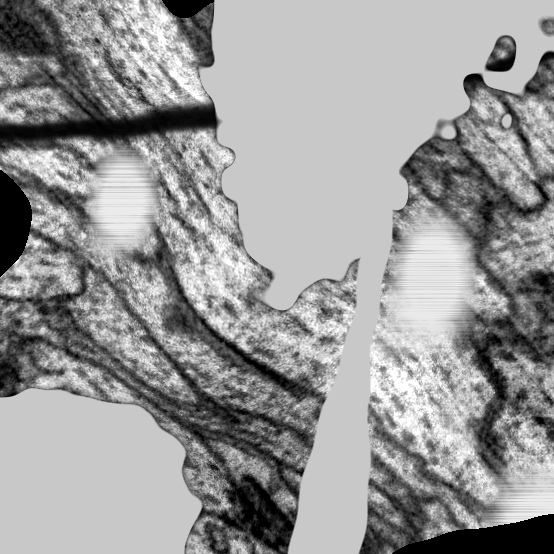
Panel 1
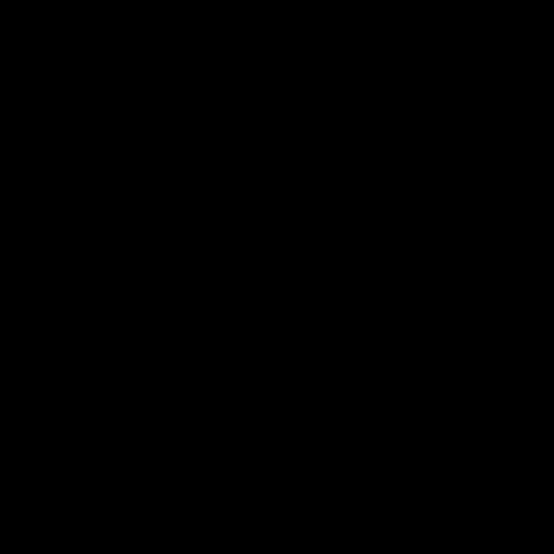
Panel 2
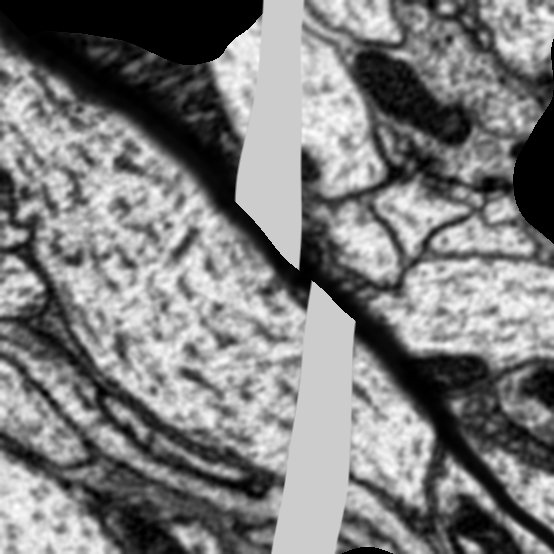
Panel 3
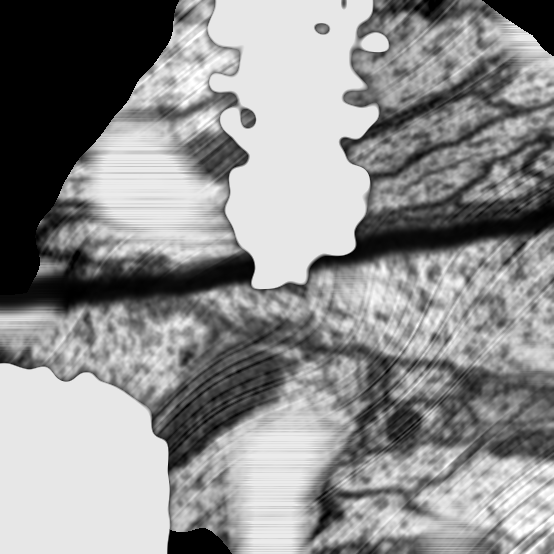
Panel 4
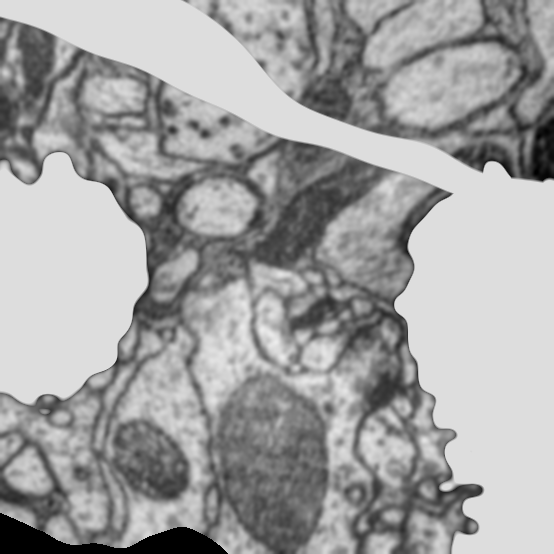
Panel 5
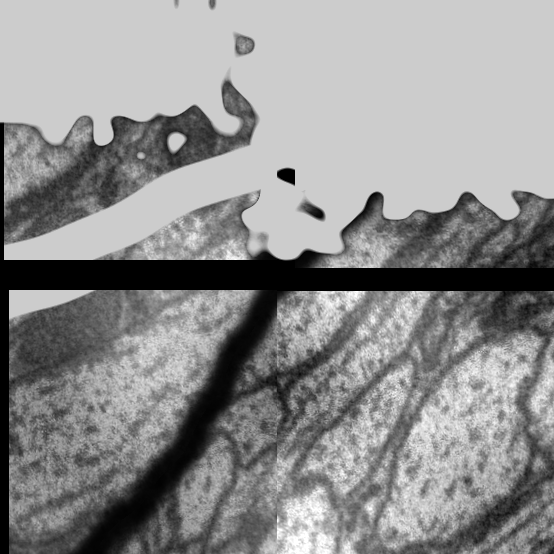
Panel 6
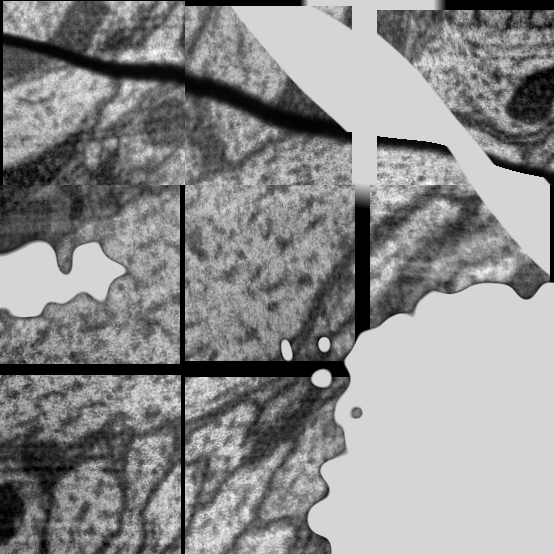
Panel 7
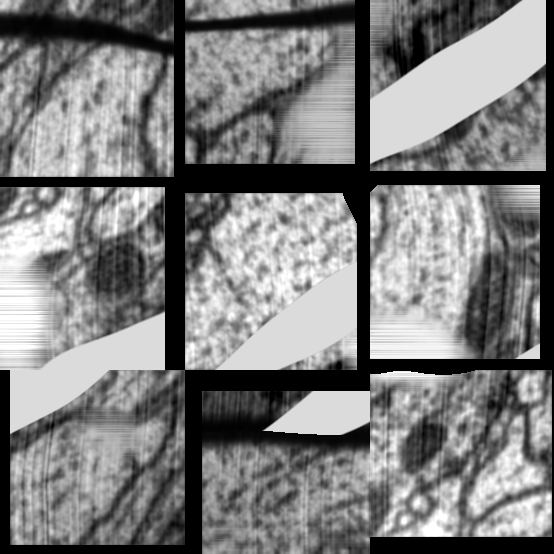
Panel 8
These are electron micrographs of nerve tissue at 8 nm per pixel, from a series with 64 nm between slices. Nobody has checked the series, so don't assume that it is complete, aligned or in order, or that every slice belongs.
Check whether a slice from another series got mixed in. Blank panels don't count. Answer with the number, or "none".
5

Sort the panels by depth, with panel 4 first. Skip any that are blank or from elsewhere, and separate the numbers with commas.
4, 7, 3, 8, 6, 1

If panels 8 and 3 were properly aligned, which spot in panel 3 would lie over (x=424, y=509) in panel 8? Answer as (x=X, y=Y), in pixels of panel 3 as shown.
(x=394, y=149)

